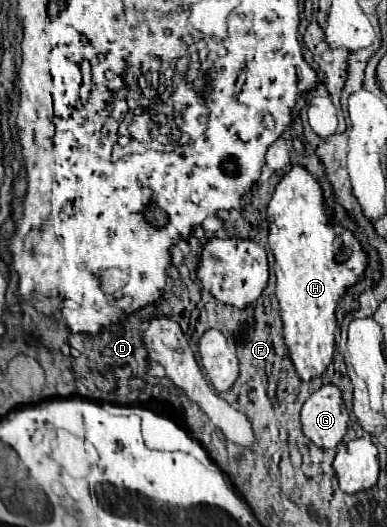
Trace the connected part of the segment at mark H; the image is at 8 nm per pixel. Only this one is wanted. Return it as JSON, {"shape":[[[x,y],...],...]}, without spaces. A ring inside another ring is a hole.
{"shape":[[[301,165],[291,167],[275,187],[267,205],[267,221],[269,247],[275,255],[275,295],[281,307],[285,343],[297,375],[309,381],[319,377],[333,361],[335,311],[345,291],[363,279],[369,255],[353,231],[335,223],[331,209],[323,201],[323,187]]]}

